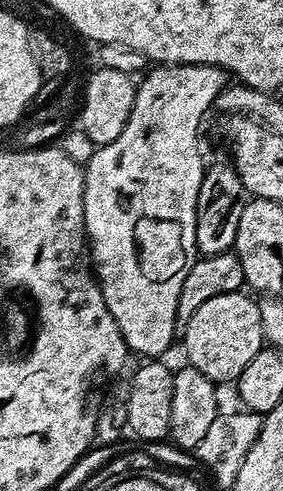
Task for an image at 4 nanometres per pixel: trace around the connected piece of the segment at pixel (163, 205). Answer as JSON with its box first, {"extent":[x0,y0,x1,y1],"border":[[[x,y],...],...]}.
{"extent":[83,64,230,358],"border":[[[177,64],[153,67],[144,78],[136,85],[134,110],[130,112],[126,130],[114,142],[99,145],[83,169],[84,231],[102,298],[106,298],[110,314],[118,322],[122,338],[135,355],[137,352],[144,356],[140,358],[160,358],[172,339],[175,336],[177,339],[176,311],[182,282],[186,282],[186,274],[190,274],[190,266],[198,258],[196,203],[206,160],[200,157],[200,136],[196,131],[204,111],[215,105],[230,76],[218,66]]]}

